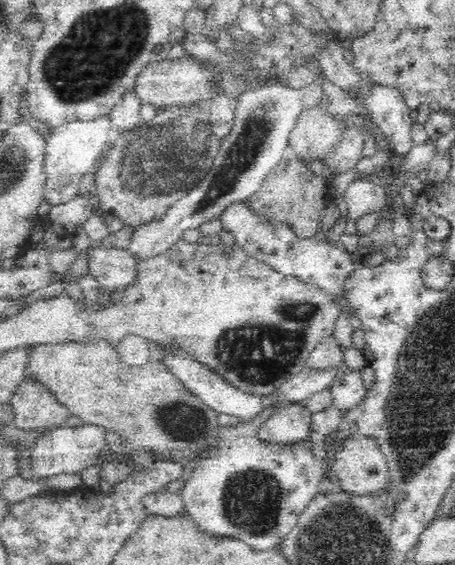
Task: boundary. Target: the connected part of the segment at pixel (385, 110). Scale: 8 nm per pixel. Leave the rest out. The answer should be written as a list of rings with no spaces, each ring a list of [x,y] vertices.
[[[378,85],[366,96],[365,103],[379,136],[390,143],[393,152],[405,156],[413,145],[411,126],[414,123],[403,95],[396,88]]]

